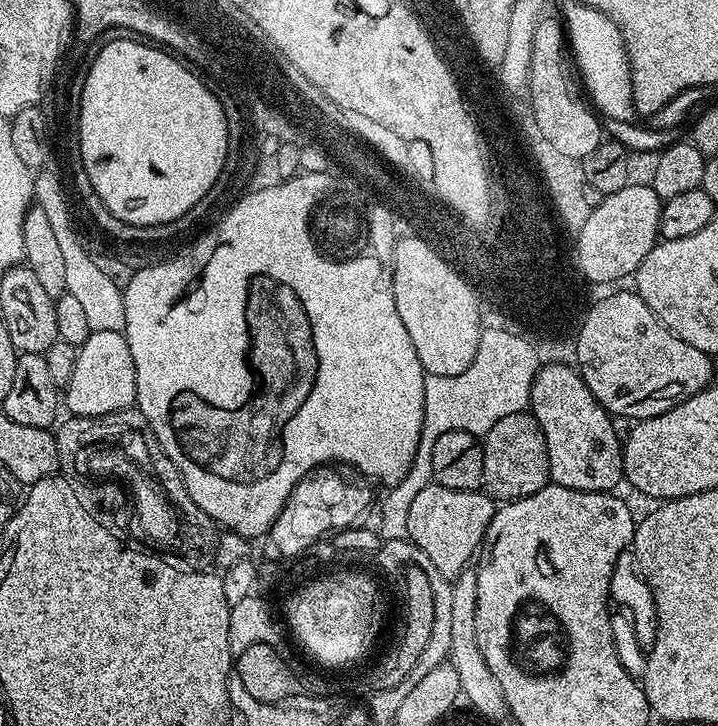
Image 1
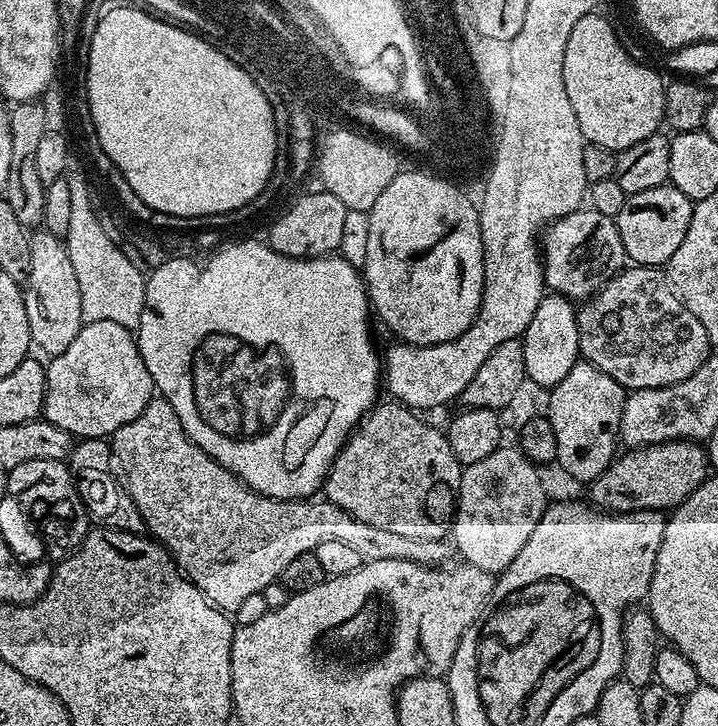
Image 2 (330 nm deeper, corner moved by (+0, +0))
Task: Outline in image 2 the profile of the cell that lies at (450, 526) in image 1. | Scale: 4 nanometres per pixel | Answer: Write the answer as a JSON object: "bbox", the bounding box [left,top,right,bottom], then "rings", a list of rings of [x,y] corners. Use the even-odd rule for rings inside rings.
{"bbox":[323,403,462,540],"rings":[[[377,403],[348,437],[324,479],[323,495],[334,506],[346,510],[358,522],[367,522],[406,538],[442,540],[449,535],[452,517],[456,515],[456,494],[460,486],[462,465],[454,458],[450,442],[443,431],[419,420],[413,409],[399,403]]]}

